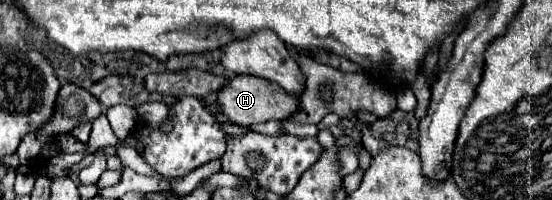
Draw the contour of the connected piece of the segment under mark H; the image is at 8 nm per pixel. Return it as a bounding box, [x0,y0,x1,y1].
[216,75,300,125]

